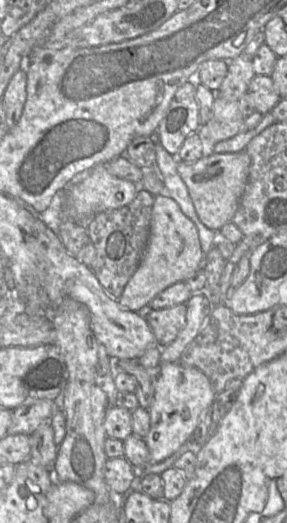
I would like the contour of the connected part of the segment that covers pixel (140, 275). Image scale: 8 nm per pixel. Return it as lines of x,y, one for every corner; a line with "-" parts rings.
166,192
155,195
148,244
137,270
118,299
120,306
137,312
167,287
186,281
202,266
204,260
196,225

